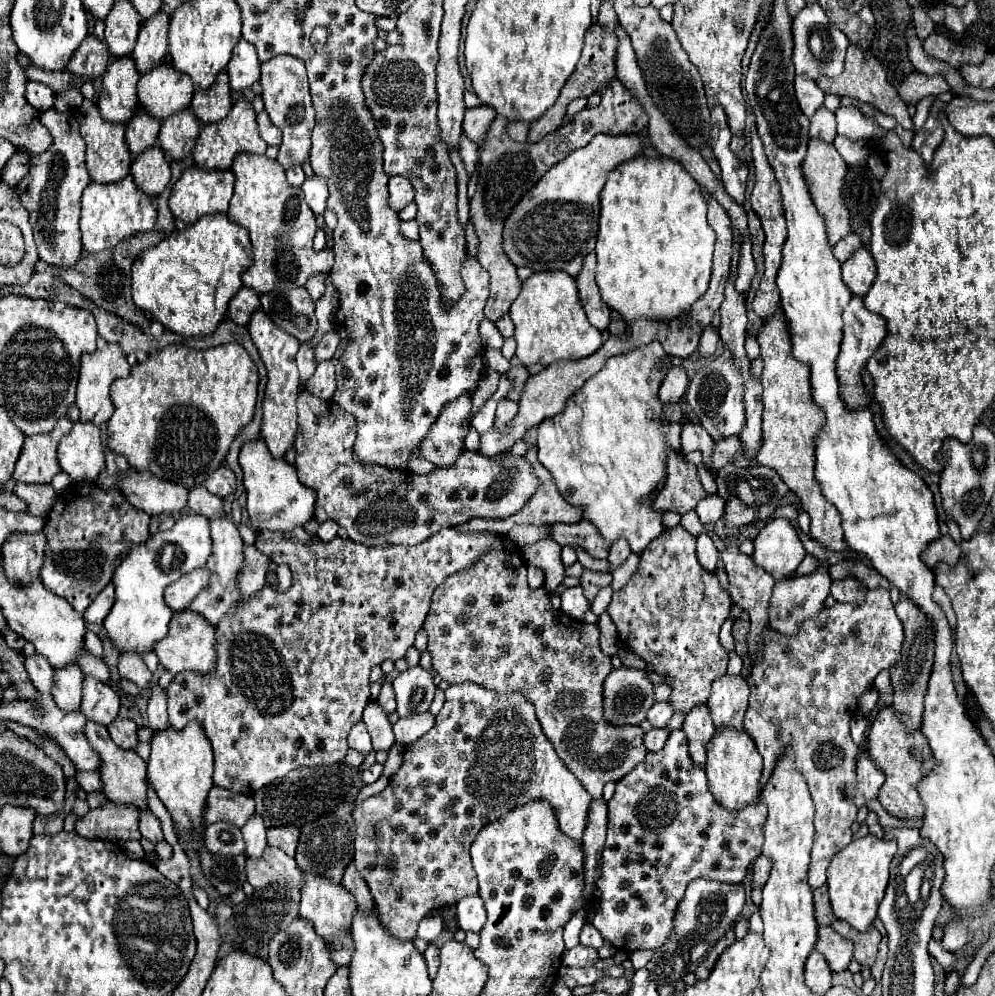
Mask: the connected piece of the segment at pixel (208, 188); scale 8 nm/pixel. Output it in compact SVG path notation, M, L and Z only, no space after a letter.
M190 166L182 172L178 182L174 184L168 206L176 218L180 218L184 224L192 224L206 214L226 212L228 202L232 198L232 186L234 186L234 174L230 170L202 170Z

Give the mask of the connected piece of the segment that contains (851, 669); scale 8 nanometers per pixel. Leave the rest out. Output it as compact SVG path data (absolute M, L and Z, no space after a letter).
M886 588L868 590L868 596L862 604L842 604L836 602L830 608L824 608L818 616L804 620L796 636L786 636L766 626L762 630L762 640L758 642L758 652L754 652L752 672L746 678L750 686L750 704L744 718L744 728L754 738L758 752L764 758L764 770L760 778L760 788L766 788L778 758L792 748L796 768L804 776L810 796L814 800L816 816L814 816L814 848L812 848L812 864L808 870L808 884L812 888L820 888L826 882L826 868L834 854L838 854L844 846L852 842L850 826L856 822L858 808L854 806L854 788L856 788L856 758L858 746L850 738L850 722L858 708L858 698L872 688L874 678L882 672L898 664L900 648L904 640L902 622L894 612L894 604L890 600L890 592Z

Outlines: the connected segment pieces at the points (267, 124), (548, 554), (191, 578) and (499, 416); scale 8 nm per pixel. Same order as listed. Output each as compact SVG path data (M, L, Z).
M262 110L262 112L258 114L258 128L260 128L260 136L266 140L268 146L278 146L278 144L280 144L282 132L270 122L266 110Z
M540 540L522 548L526 564L534 564L546 572L544 588L554 592L566 577L565 567L560 564L560 546L554 540Z
M206 566L196 568L194 572L188 572L186 576L170 584L164 592L164 600L174 612L184 610L190 606L190 600L194 600L194 596L198 596L198 592L202 592L202 588L206 588L208 584L210 584L208 568Z
M502 398L498 402L498 408L496 408L496 422L494 422L494 426L496 428L504 428L516 416L516 412L518 412L518 404L510 402L508 398Z

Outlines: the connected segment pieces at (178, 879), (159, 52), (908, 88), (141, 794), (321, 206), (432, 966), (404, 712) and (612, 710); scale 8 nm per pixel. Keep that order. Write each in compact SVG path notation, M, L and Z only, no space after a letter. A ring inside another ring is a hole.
M170 834L168 842L172 844L172 850L174 850L174 852L172 852L172 858L170 858L170 860L162 860L162 858L154 852L154 844L150 844L150 840L146 840L146 838L140 840L140 844L142 844L142 848L144 848L144 852L146 852L146 858L150 860L150 864L154 864L154 868L158 868L158 872L162 872L168 880L172 880L172 882L190 898L192 878L190 878L190 874L188 874L188 868L190 868L188 858L186 858L182 846L178 844L176 836Z
M162 10L158 16L142 22L132 60L140 74L148 72L154 64L166 60L168 54L168 14Z
M912 72L898 88L898 94L904 98L904 102L912 102L912 104L916 104L926 96L938 96L942 92L952 92L952 88L946 84L946 78L926 76L922 72Z
M86 722L86 740L90 740L90 748L94 748L94 752L98 752L98 758L102 760L100 764L100 778L102 778L102 792L106 798L110 798L112 802L120 802L120 804L134 804L134 806L144 806L146 804L146 762L134 752L134 750L124 750L118 748L110 736L108 730L102 728L100 724L94 722Z
M312 176L308 180L304 180L302 184L302 192L304 192L304 198L310 206L310 210L314 214L324 214L326 212L326 200L328 200L328 188L326 188L326 182Z
M430 944L424 952L424 960L428 964L428 976L434 978L436 972L438 972L438 966L440 966L440 960L438 960L438 948L434 944Z
M412 666L400 672L392 684L396 690L396 712L400 718L426 712L430 708L436 686L432 682L432 674L422 666Z
M620 666L604 682L604 718L614 724L640 724L654 704L654 684L644 670Z

